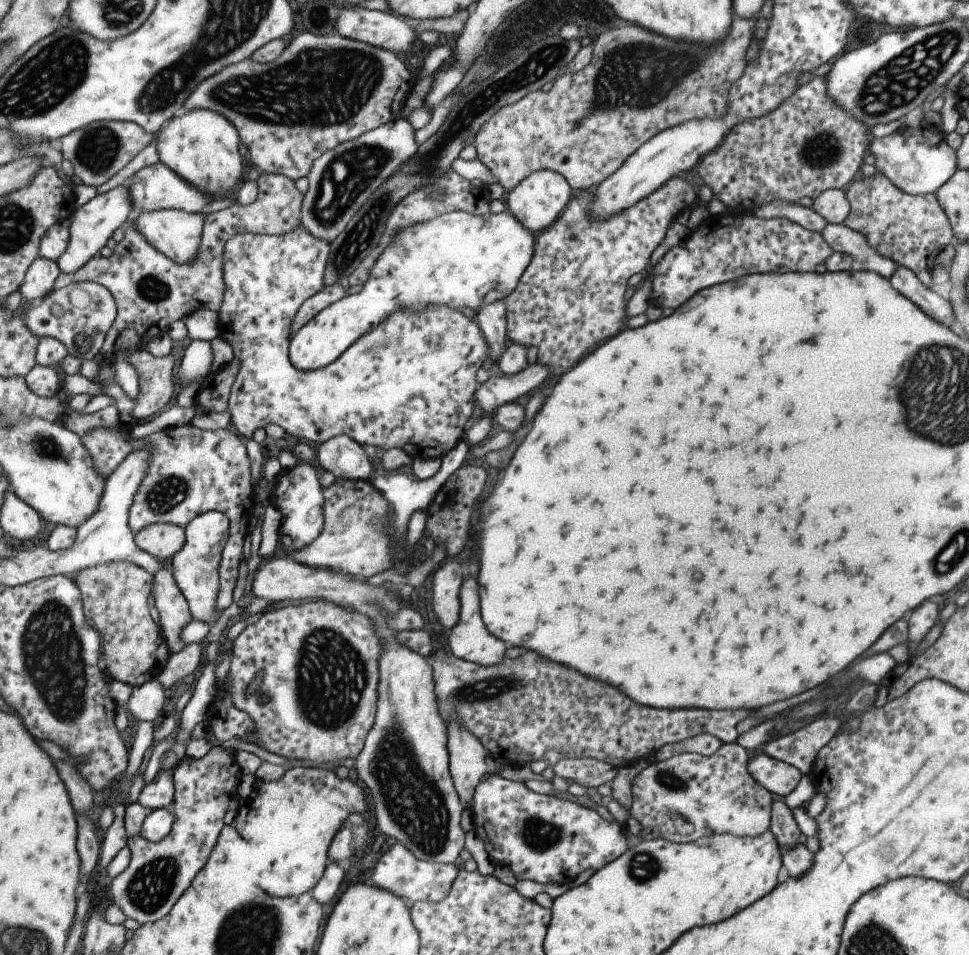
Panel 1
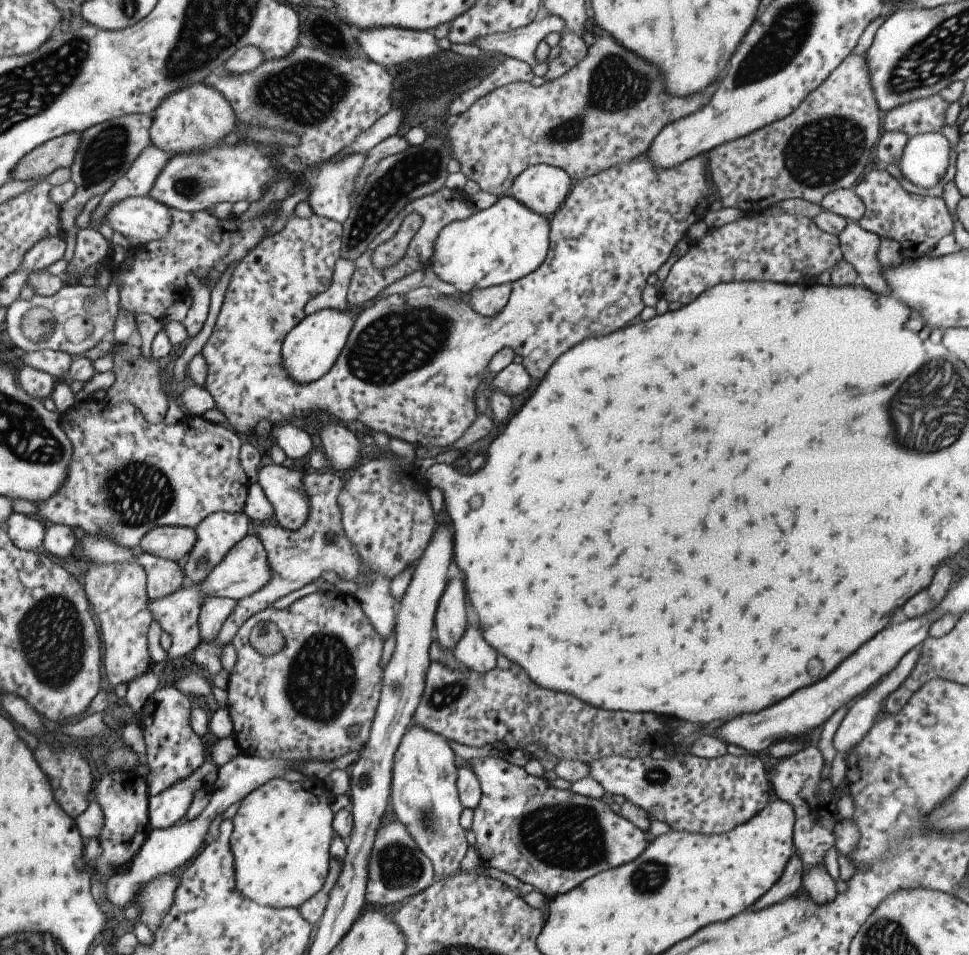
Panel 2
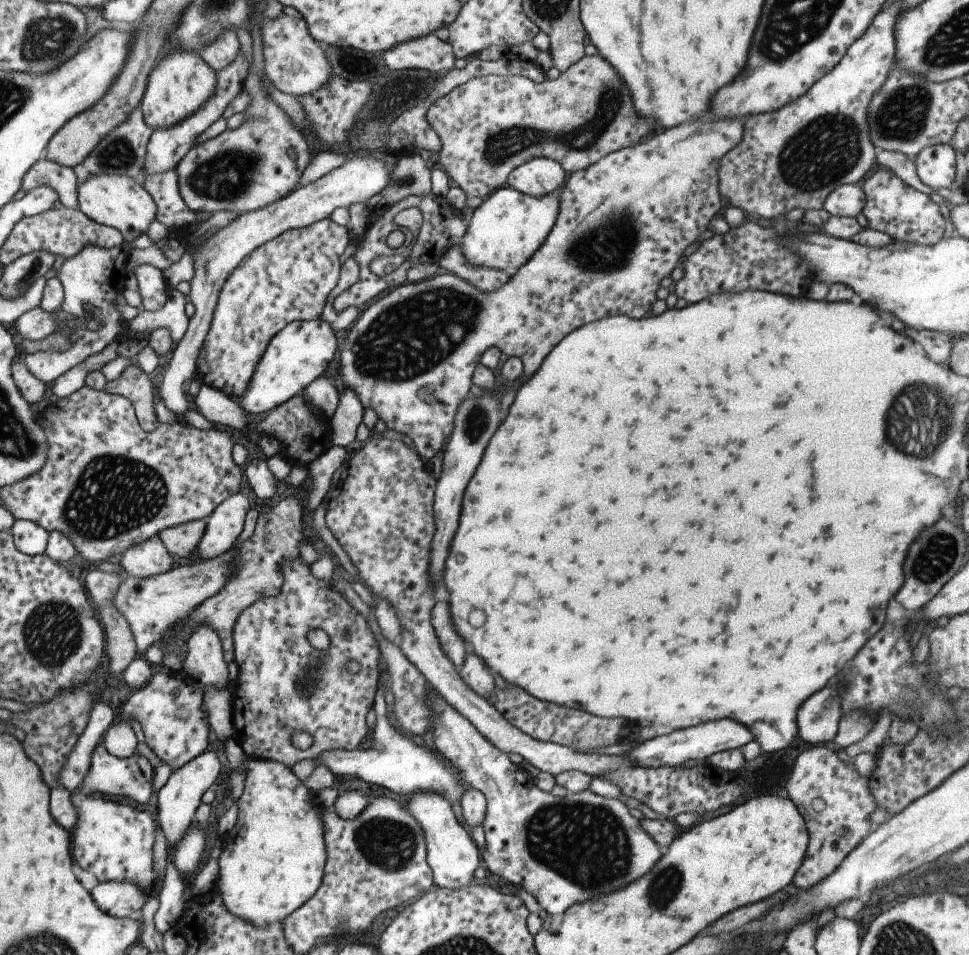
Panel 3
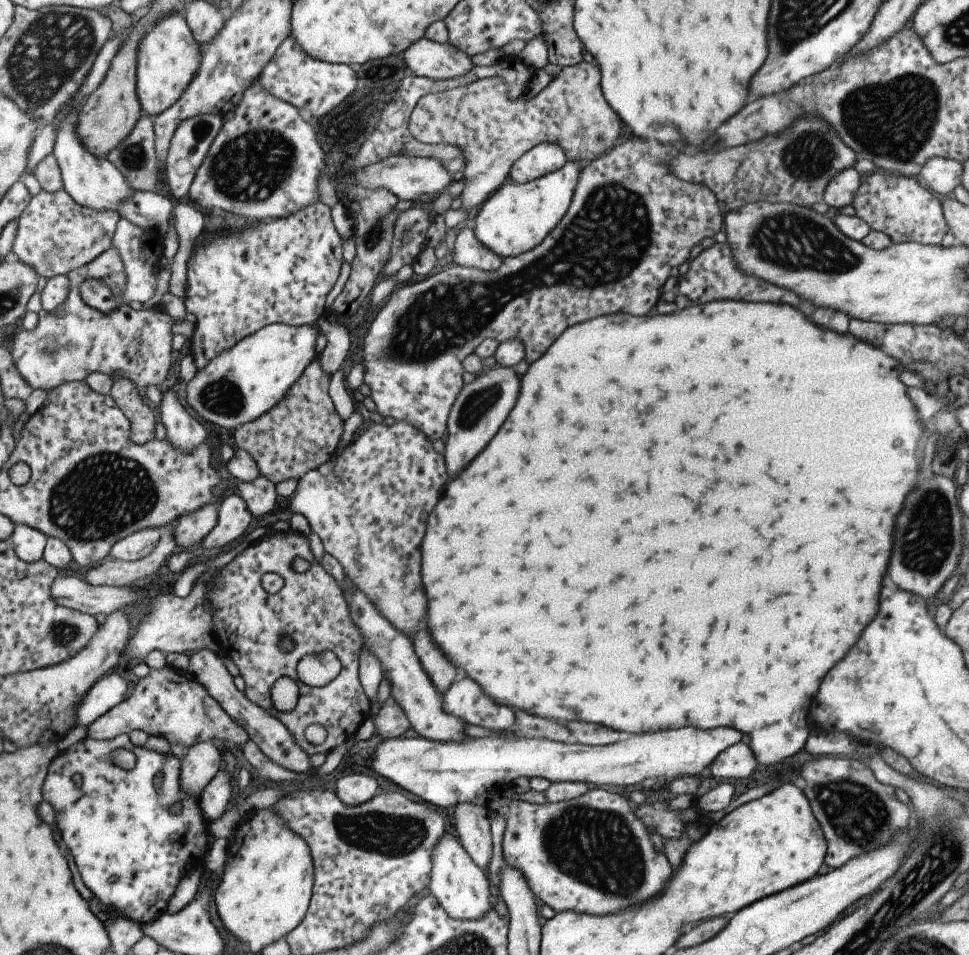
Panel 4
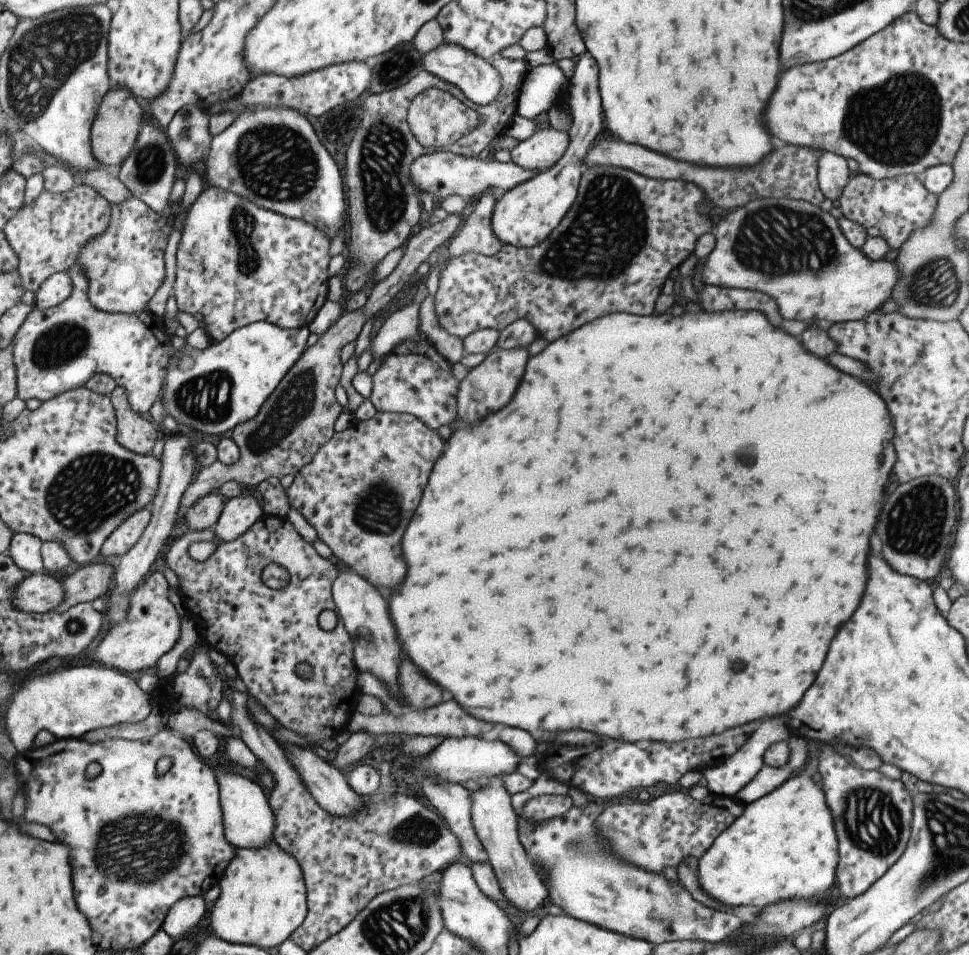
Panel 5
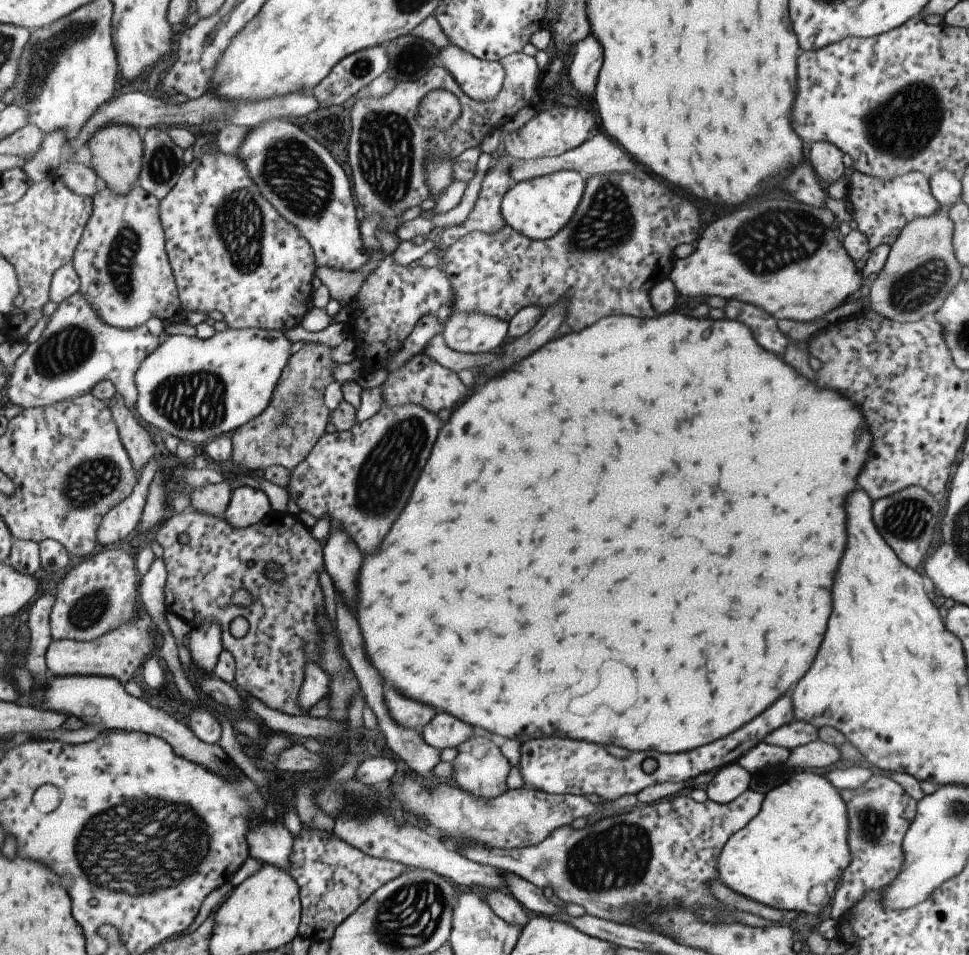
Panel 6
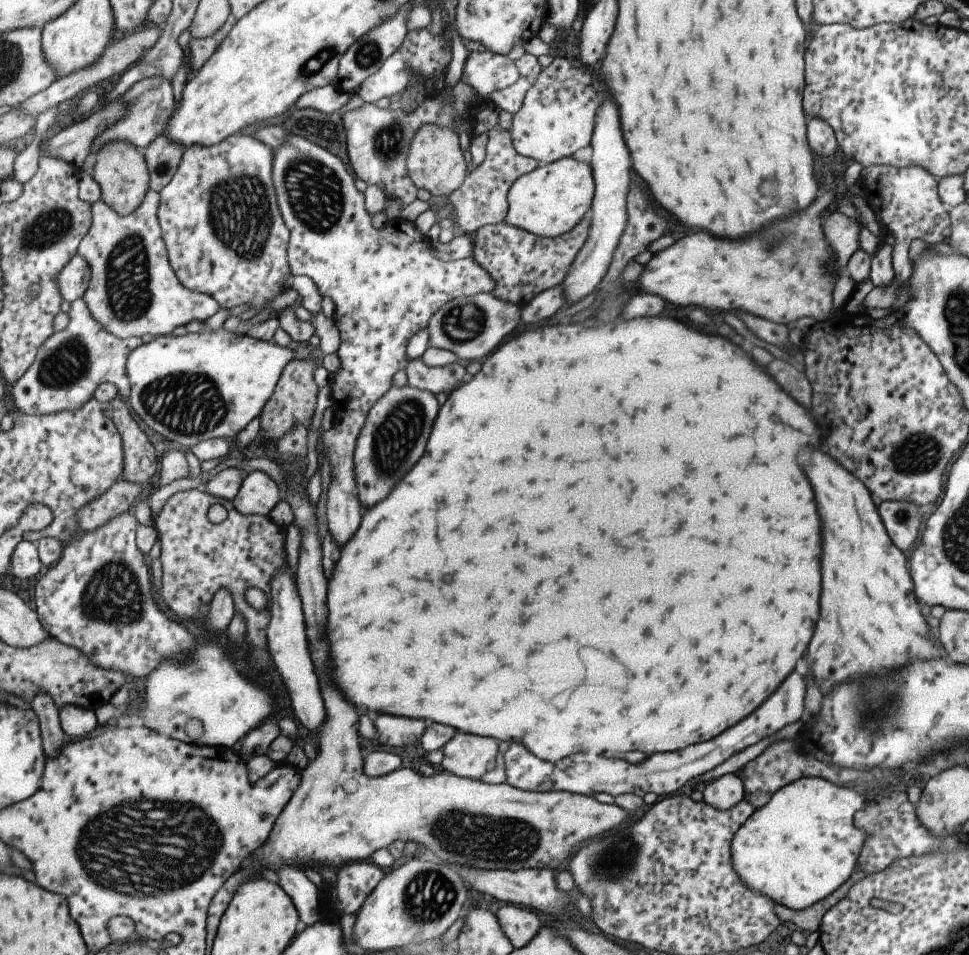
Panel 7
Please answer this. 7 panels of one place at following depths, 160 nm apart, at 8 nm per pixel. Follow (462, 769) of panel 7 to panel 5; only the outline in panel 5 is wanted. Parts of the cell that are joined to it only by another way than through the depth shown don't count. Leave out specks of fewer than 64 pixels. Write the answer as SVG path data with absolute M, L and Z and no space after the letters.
M490 778L486 788L471 793L470 821L506 902L515 906L519 912L531 912L545 900L547 891L519 842L516 833L517 816L509 803L510 795L503 788L502 778Z

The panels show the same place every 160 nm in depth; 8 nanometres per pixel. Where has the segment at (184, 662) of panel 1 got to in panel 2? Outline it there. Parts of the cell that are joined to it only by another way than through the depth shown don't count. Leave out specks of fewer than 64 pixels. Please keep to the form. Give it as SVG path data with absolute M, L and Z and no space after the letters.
M328 469L305 474L303 486L306 487L306 495L310 502L310 516L296 531L288 531L277 522L261 524L257 536L265 547L267 562L270 563L272 570L271 580L252 595L241 599L231 616L223 622L223 628L219 630L219 634L213 640L202 640L197 644L197 648L189 653L187 663L202 664L210 674L216 674L222 669L219 660L220 648L229 642L232 644L239 629L249 620L250 616L271 607L271 604L281 596L285 596L309 582L321 581L321 574L325 574L329 570L345 580L366 579L356 548L342 529L341 511L337 501L340 490L344 486L343 477L343 473Z

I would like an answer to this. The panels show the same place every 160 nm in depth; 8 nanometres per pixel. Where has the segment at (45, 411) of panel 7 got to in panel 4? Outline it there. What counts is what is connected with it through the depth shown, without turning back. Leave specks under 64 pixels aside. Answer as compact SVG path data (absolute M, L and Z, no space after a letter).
M111 247L106 253L103 253L101 256L98 256L93 262L90 262L89 264L86 264L85 266L80 266L78 269L75 269L74 272L71 272L67 275L70 278L70 293L67 297L67 304L62 304L65 306L65 314L57 314L57 312L53 311L50 313L49 311L46 311L45 309L42 309L38 312L39 320L37 322L37 326L31 330L27 331L19 326L19 328L15 331L15 334L12 336L12 342L11 342L11 350L14 356L15 364L17 365L17 368L21 371L21 374L23 375L23 378L27 379L27 382L35 389L41 388L41 390L48 388L53 388L53 390L57 389L58 386L61 386L62 384L71 382L71 381L86 381L87 377L90 376L90 374L93 373L105 373L111 376L119 375L121 377L127 377L130 378L135 384L138 386L141 394L145 396L145 388L147 386L151 385L157 385L161 384L165 378L173 377L173 376L167 376L167 374L171 374L171 371L169 371L169 368L171 368L171 364L173 364L173 349L174 349L174 335L173 332L171 332L171 316L167 314L166 312L162 312L158 308L152 308L149 311L144 311L142 309L135 310L133 306L126 305L123 303L122 305L118 306L118 309L115 309L112 313L104 313L100 310L97 310L95 307L92 307L89 303L86 302L86 299L83 298L82 295L82 284L89 279L101 279L101 280L107 280L110 285L113 287L113 290L115 290L115 294L124 294L124 291L126 290L126 268L124 260L122 259L120 250L117 247Z

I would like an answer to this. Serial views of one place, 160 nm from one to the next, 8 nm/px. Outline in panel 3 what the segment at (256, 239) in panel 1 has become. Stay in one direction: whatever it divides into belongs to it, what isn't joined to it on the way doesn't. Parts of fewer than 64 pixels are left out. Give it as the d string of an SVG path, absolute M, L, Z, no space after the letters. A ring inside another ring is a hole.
M705 120L705 122L689 122L681 124L673 130L664 130L651 136L628 148L623 148L601 158L598 162L576 171L567 176L565 183L559 186L559 212L557 218L543 245L531 254L531 258L519 266L515 272L509 273L509 280L490 292L483 292L469 284L467 280L459 278L455 274L439 274L434 278L424 279L417 283L404 283L403 285L393 288L385 296L377 298L373 304L365 308L364 314L358 318L356 323L351 326L351 330L345 340L344 348L339 350L339 358L335 360L339 364L337 374L341 378L343 389L353 390L357 394L357 400L361 402L362 408L371 408L377 414L378 421L385 422L385 427L389 428L403 436L407 436L413 443L416 452L423 460L429 461L447 441L447 436L453 430L453 416L459 408L459 404L469 395L471 388L471 376L475 366L480 363L481 354L491 348L496 347L504 356L515 356L519 358L524 368L523 378L527 379L535 370L539 368L543 358L557 345L557 342L581 326L607 316L616 316L621 314L627 318L641 318L649 312L652 304L656 300L655 292L659 286L665 284L669 274L677 266L677 262L683 259L684 250L692 244L708 228L710 220L715 216L720 216L721 198L718 192L717 182L717 164L719 158L728 152L732 147L739 144L743 134L744 120ZM323 218L304 228L281 232L279 236L247 254L247 258L227 278L219 294L213 324L197 361L197 374L203 383L221 390L229 397L243 396L247 386L250 386L255 366L258 366L259 358L266 353L271 338L291 322L319 319L323 304L337 283L340 272L339 256L348 244L348 236L349 231L345 227L338 226L329 218Z

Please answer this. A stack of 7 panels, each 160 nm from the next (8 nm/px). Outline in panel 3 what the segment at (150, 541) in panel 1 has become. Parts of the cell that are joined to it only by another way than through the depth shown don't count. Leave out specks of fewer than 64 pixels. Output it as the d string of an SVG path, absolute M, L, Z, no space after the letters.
M207 519L195 520L182 526L163 530L158 537L163 540L167 550L179 562L186 562L198 549L207 528Z

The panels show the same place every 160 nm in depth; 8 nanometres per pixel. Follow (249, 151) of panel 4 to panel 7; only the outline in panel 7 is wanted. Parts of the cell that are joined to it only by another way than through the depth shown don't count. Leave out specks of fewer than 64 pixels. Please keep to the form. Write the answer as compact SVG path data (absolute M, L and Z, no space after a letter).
M289 131L285 132L285 140L283 143L274 148L275 154L275 196L279 196L279 210L281 211L282 217L285 219L286 226L290 231L290 240L289 245L286 248L286 255L290 263L290 273L292 275L305 275L311 278L313 284L317 286L317 290L320 292L321 296L327 296L331 298L333 302L334 312L333 312L333 321L334 325L338 329L338 334L340 338L340 343L336 351L339 360L341 361L341 370L335 376L332 377L332 374L329 376L329 387L330 387L330 400L331 408L334 414L334 421L332 428L323 432L323 444L327 446L327 458L331 462L331 480L327 490L327 502L326 502L326 525L330 537L333 539L333 542L341 550L342 546L345 546L345 543L350 539L352 535L355 534L355 531L359 528L360 523L360 504L356 495L356 484L354 481L354 466L352 461L352 454L354 452L355 439L359 434L359 429L363 426L367 411L381 398L389 387L391 387L391 376L397 372L399 369L404 369L407 362L405 360L405 346L407 346L407 341L413 334L419 331L425 331L428 328L430 318L443 306L446 302L450 300L459 298L459 297L468 297L477 293L489 293L493 288L494 279L488 274L486 270L483 270L472 258L471 256L467 258L460 259L458 261L452 261L449 263L443 263L431 256L429 253L429 243L426 239L426 236L423 236L414 226L411 221L406 221L399 217L390 219L384 226L381 228L373 228L371 226L371 217L368 216L367 212L363 206L363 193L357 192L355 190L355 184L353 183L353 178L347 173L345 167L341 163L341 160L330 153L328 150L309 142L306 138L297 136L296 134L290 133Z

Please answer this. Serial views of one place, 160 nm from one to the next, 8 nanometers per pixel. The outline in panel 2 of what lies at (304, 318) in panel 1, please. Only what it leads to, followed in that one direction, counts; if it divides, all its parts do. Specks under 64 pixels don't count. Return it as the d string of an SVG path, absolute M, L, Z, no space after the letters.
M337 259L334 264L330 285L321 294L306 302L306 316L321 309L345 310L348 305L346 292L352 270L353 264L348 263L345 259Z

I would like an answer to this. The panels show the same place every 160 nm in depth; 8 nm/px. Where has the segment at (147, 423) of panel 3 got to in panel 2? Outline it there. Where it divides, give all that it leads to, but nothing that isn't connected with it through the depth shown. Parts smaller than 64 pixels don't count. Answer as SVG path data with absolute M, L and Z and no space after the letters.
M123 346L114 355L116 374L115 384L106 390L106 400L113 404L131 403L143 413L143 416L152 423L162 423L170 407L168 393L163 390L161 382L161 364L157 359L145 358L137 346Z

